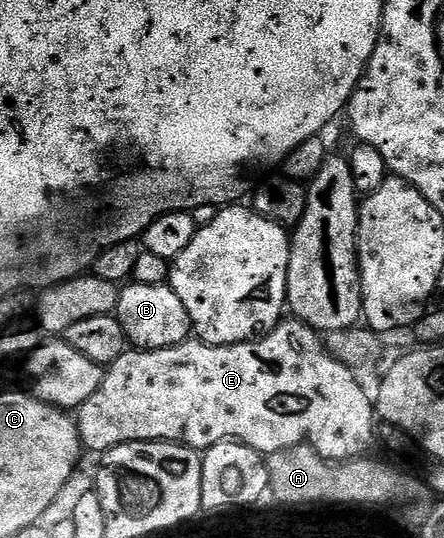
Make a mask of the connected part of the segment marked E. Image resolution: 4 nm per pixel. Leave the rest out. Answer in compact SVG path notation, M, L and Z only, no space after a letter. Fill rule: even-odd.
M297 319L283 320L270 333L252 341L245 341L239 345L206 345L197 339L185 341L183 345L168 347L160 351L131 348L120 359L111 365L105 366L104 376L96 395L82 404L77 410L78 434L82 436L82 444L87 450L98 449L105 451L114 449L124 443L133 441L176 441L180 445L187 445L189 449L205 451L221 441L239 441L264 455L279 453L285 449L294 449L300 444L307 444L327 461L341 463L351 459L362 459L367 456L370 444L376 441L376 409L372 404L372 397L362 390L362 385L357 381L355 370L340 363L324 347L324 341L315 330L303 321Z

